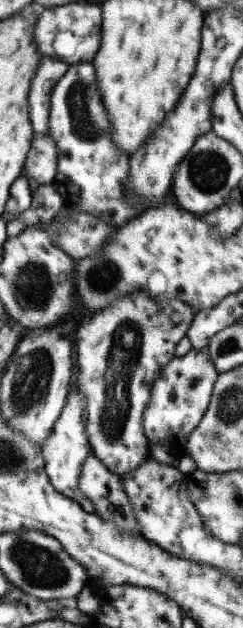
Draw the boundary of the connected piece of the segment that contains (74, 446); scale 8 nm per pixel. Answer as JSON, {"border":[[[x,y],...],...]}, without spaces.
{"border":[[[73,382],[70,386],[70,393],[67,395],[66,404],[63,406],[62,413],[57,418],[52,431],[49,433],[47,439],[45,439],[45,444],[41,448],[42,456],[45,460],[44,468],[51,485],[59,493],[79,503],[87,513],[95,513],[93,501],[79,489],[81,466],[83,466],[83,462],[87,461],[87,457],[93,455],[91,443],[89,443],[84,429],[85,417],[83,417],[83,408],[85,408],[83,393],[79,391],[79,385]]]}

